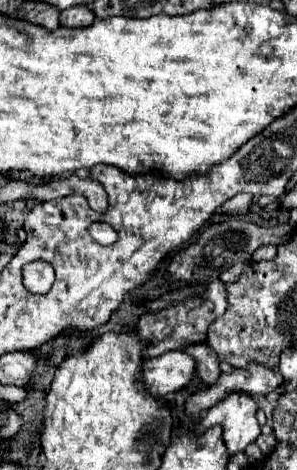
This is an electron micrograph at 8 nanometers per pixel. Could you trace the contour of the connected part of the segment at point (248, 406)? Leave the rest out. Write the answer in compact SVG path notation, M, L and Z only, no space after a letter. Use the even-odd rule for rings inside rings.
M234 394L226 400L220 400L214 408L206 412L196 428L196 434L202 436L210 426L222 426L222 438L230 454L244 452L260 436L260 424L256 420L256 402L252 396Z

